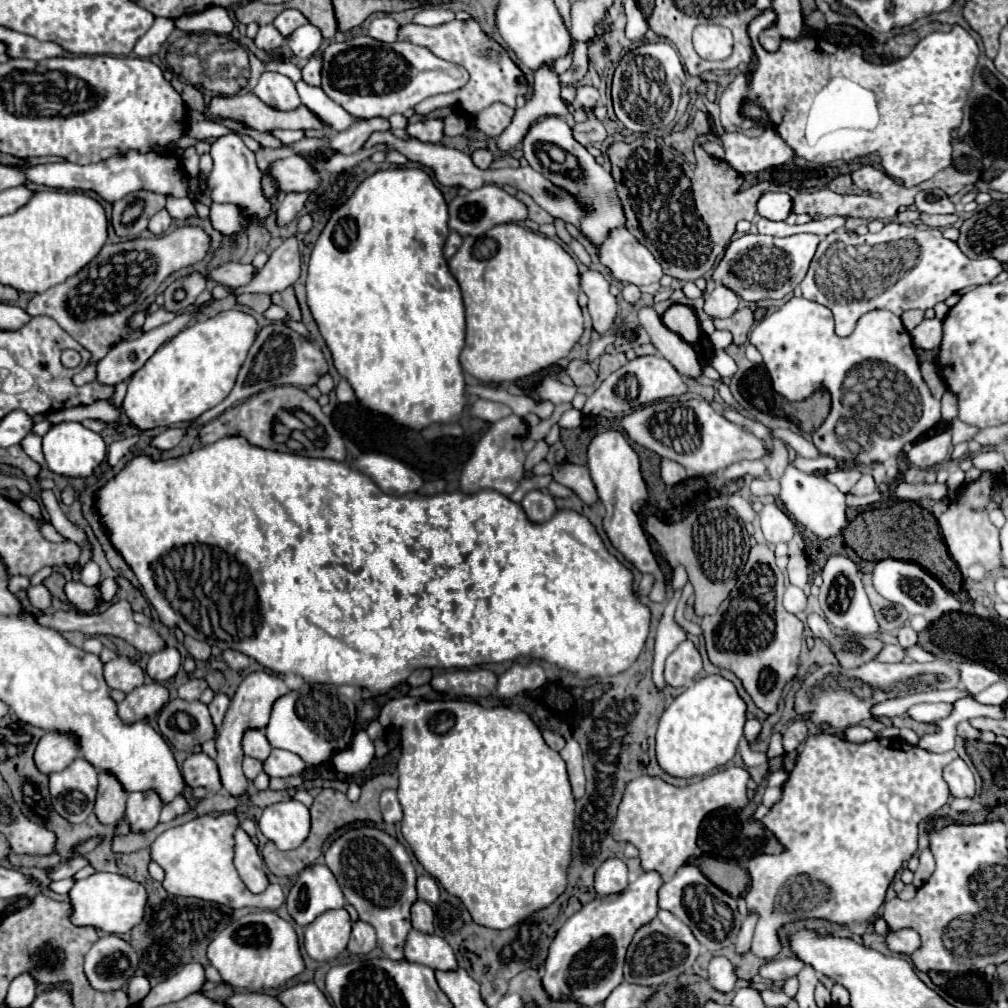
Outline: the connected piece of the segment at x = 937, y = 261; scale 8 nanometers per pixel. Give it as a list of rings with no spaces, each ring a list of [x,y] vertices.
[[[888,222],[878,234],[828,234],[820,242],[808,274],[800,282],[800,290],[806,300],[828,306],[834,312],[836,332],[848,336],[858,318],[870,310],[884,308],[900,316],[912,308],[934,308],[934,304],[944,302],[962,288],[990,284],[1002,270],[1002,264],[992,258],[970,260],[938,228]]]

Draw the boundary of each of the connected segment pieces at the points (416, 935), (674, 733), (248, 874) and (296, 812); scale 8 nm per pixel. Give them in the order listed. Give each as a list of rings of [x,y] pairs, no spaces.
[[[412,930],[404,948],[406,960],[414,964],[424,964],[432,970],[456,970],[458,962],[450,944],[440,936],[426,936],[418,930]]]
[[[708,674],[688,686],[664,710],[656,732],[658,764],[678,778],[710,774],[734,758],[744,722],[746,702],[736,692],[736,686],[718,674]]]
[[[236,828],[234,842],[236,842],[234,864],[236,864],[240,878],[244,880],[246,888],[250,892],[254,892],[254,894],[262,892],[268,886],[268,878],[262,870],[262,858],[258,854],[258,848],[252,844],[250,836],[242,828]]]
[[[298,800],[278,802],[264,808],[258,828],[270,842],[276,844],[276,848],[288,852],[308,838],[310,812]]]

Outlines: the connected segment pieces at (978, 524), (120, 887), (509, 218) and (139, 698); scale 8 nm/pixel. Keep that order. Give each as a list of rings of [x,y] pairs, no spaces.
[[[984,470],[978,480],[968,482],[964,490],[954,500],[950,500],[948,508],[938,518],[948,554],[952,556],[952,560],[958,564],[962,572],[968,570],[972,564],[982,564],[986,572],[1002,568],[998,528],[988,520],[988,510],[986,510],[988,504],[992,502],[990,496],[992,496],[994,484],[996,484],[996,474],[990,470]]]
[[[96,872],[86,880],[78,880],[70,890],[72,902],[72,922],[78,926],[94,926],[108,934],[124,934],[130,932],[144,918],[144,908],[148,902],[148,894],[140,882],[134,882],[120,874]]]
[[[486,184],[478,190],[472,190],[466,196],[456,196],[448,204],[448,208],[450,208],[448,226],[450,226],[450,230],[456,230],[460,236],[480,236],[498,224],[524,222],[528,216],[526,206],[518,198],[506,194],[500,186],[494,186],[494,184]]]
[[[146,682],[140,688],[134,688],[126,698],[118,704],[118,716],[124,724],[148,722],[150,716],[156,716],[162,706],[170,700],[168,688],[160,682]]]

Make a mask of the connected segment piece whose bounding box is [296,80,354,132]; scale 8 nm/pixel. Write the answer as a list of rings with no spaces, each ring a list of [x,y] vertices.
[[[300,80],[300,82],[296,84],[296,90],[298,90],[298,94],[300,94],[302,104],[308,106],[308,108],[310,108],[322,122],[326,122],[332,130],[340,132],[340,130],[348,128],[348,126],[354,122],[354,118],[352,118],[344,108],[340,108],[336,102],[332,102],[332,100],[324,94],[324,90],[322,90],[320,86],[314,88],[314,86],[308,86],[304,80]]]

